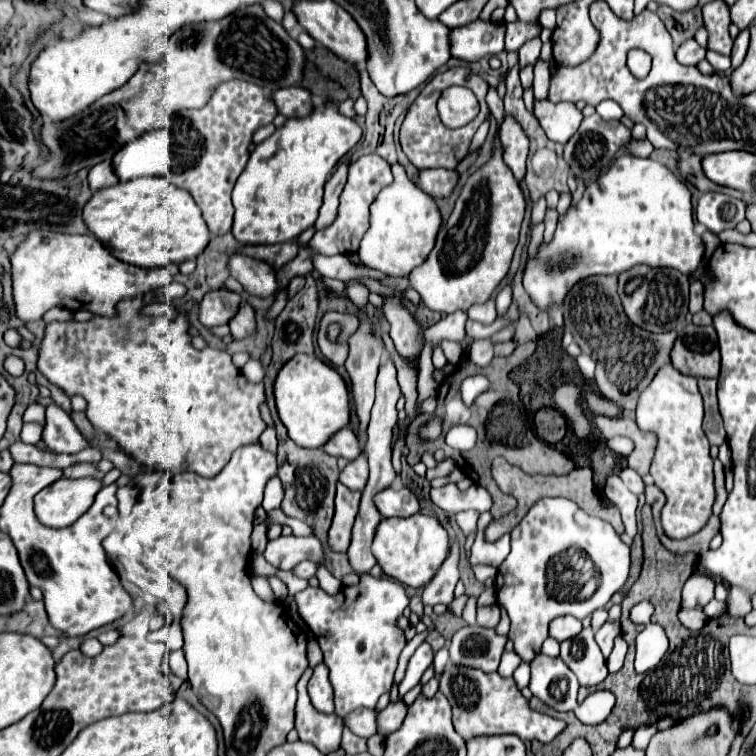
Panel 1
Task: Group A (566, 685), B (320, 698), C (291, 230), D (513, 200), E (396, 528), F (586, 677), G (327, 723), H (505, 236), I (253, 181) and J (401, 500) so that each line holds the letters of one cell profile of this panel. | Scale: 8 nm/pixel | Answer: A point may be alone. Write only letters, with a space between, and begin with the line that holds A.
A
B
C I
D H
E
F
G
J

